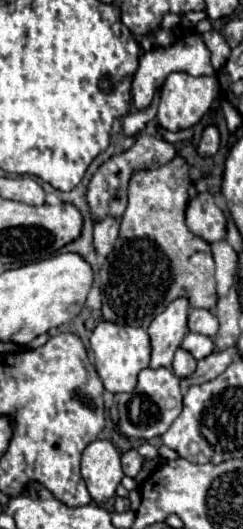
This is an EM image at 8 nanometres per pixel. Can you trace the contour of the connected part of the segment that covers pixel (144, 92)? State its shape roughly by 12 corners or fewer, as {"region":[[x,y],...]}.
{"region":[[192,32],[140,58],[132,100],[146,108],[168,74],[216,76],[210,50]]}

